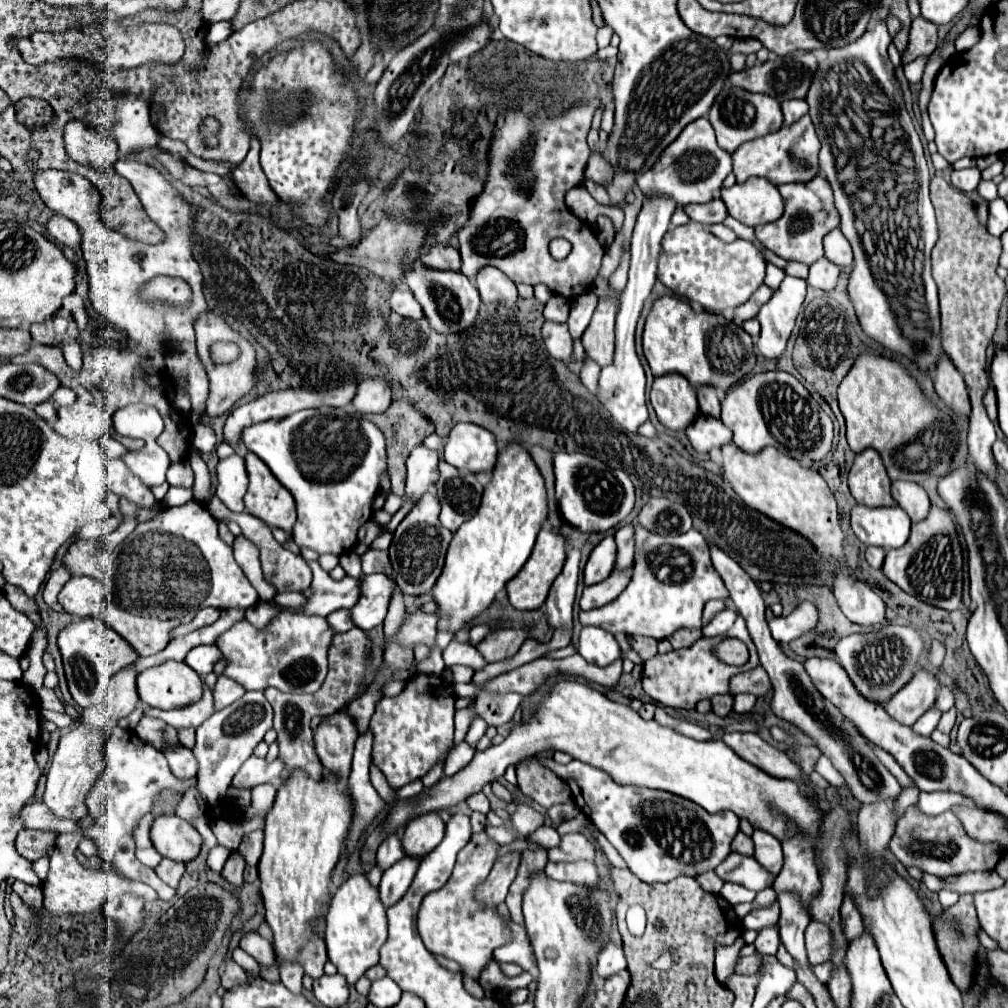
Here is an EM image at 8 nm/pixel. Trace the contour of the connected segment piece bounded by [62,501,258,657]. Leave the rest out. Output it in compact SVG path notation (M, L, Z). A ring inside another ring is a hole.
M188 501L182 507L168 507L160 511L154 519L140 523L136 531L130 533L114 551L92 551L92 541L78 539L68 547L68 553L64 555L62 563L70 571L70 575L76 575L80 559L86 561L86 557L96 557L92 559L96 577L100 575L100 579L112 579L110 583L112 587L106 597L108 607L102 613L102 623L108 625L122 639L126 639L132 645L132 649L138 653L138 657L148 657L162 651L170 641L172 629L190 623L196 617L196 613L204 607L216 607L216 609L252 607L258 601L256 589L250 585L250 581L234 561L232 547L228 547L220 539L218 521L208 513L206 507L202 507L202 503L196 501ZM104 555L114 557L112 563L108 559L100 561L100 557Z

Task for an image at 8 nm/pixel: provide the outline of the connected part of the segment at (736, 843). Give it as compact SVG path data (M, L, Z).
M742 831L736 835L736 839L732 841L732 849L736 851L736 853L740 853L740 855L754 855L754 841L748 837L748 835L744 835Z

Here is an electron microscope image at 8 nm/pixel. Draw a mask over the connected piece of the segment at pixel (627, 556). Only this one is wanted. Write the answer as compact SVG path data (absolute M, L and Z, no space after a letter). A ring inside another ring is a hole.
M626 523L622 525L616 533L614 533L616 545L618 545L618 559L616 559L616 567L626 569L634 563L634 523Z

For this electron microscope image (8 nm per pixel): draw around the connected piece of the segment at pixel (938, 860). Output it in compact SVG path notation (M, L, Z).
M910 805L896 825L896 833L890 839L890 851L904 867L918 867L936 877L960 875L966 871L992 871L1002 857L998 843L980 843L970 837L956 813L946 811L942 815L924 815L916 805Z

